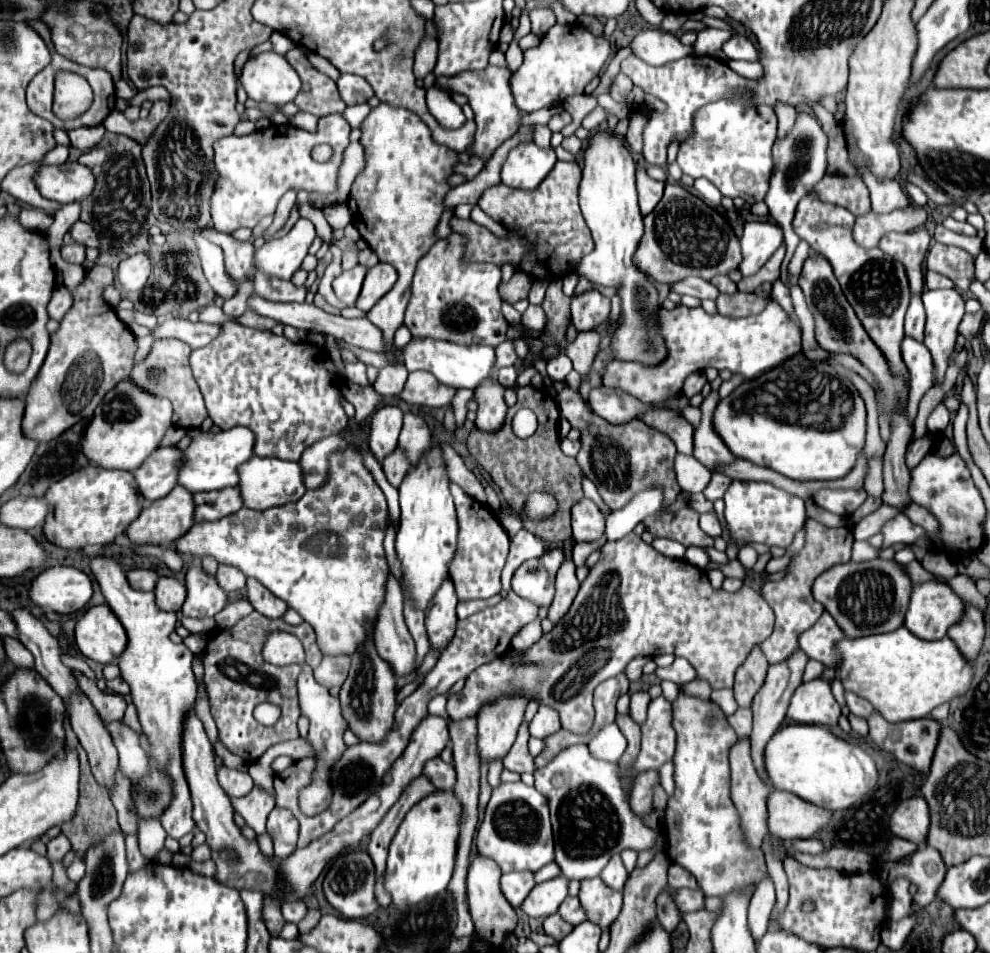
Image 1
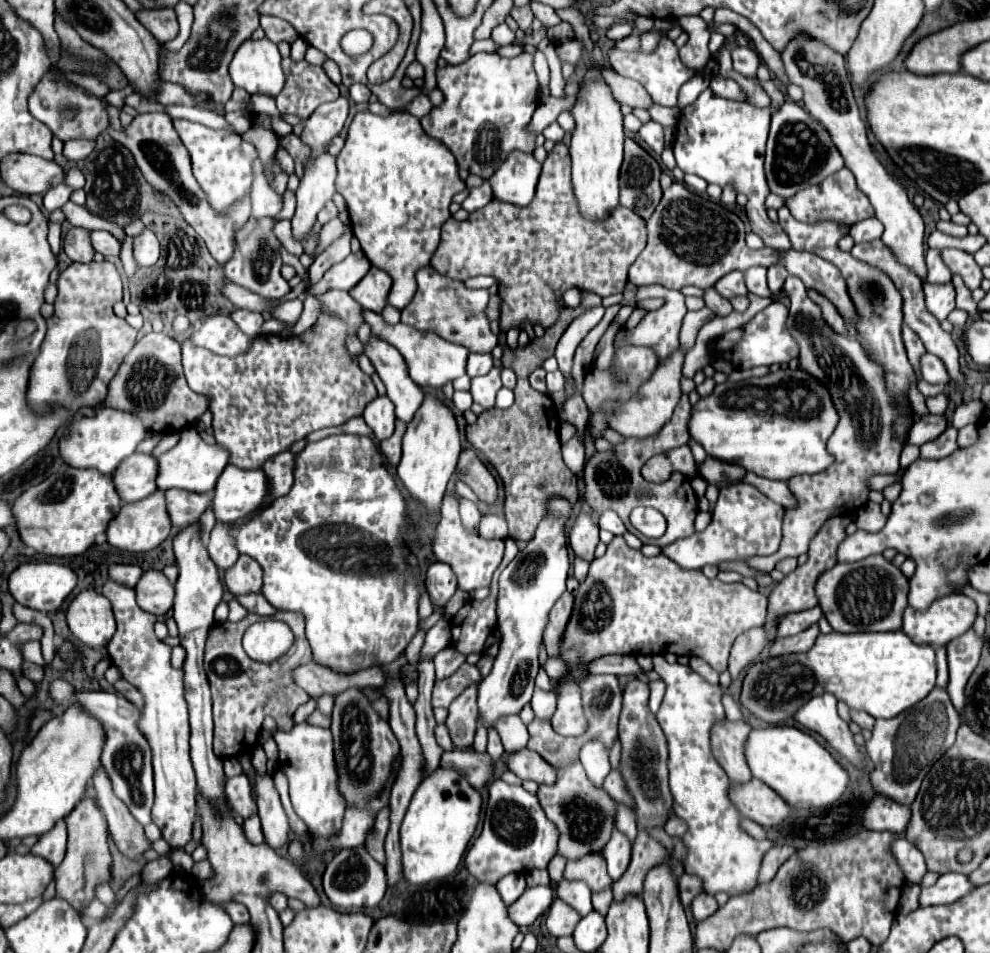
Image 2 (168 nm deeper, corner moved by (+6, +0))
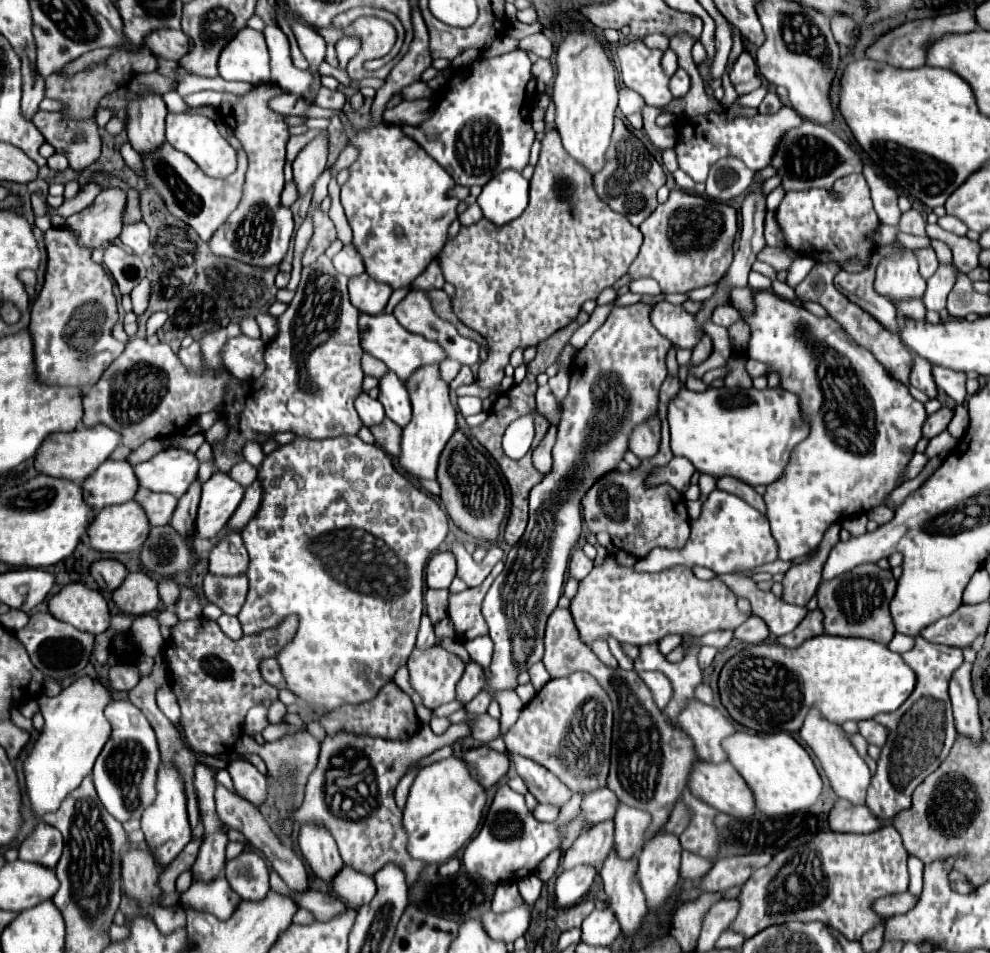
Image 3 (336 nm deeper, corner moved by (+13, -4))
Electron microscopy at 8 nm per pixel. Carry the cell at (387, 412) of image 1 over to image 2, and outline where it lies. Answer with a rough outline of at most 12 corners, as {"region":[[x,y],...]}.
{"region":[[375,397],[363,411],[377,443],[395,429],[389,397]]}

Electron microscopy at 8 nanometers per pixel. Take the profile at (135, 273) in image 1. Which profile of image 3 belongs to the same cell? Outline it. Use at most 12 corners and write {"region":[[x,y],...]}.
{"region":[[144,221],[126,223],[120,241],[136,255],[150,247],[150,229]]}

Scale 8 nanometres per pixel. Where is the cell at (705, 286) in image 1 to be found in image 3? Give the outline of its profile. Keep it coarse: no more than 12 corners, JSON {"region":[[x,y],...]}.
{"region":[[722,305],[722,327],[740,321],[740,313],[732,305]]}

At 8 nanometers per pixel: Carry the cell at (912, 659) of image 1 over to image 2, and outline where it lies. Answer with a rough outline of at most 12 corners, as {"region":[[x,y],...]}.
{"region":[[819,635],[753,663],[741,703],[783,723],[821,691],[875,719],[925,699],[935,647]]}

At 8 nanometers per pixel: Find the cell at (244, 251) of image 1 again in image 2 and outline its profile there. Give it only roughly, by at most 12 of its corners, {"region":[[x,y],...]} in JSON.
{"region":[[167,113],[109,135],[153,189],[177,205],[219,265],[233,257],[249,199],[209,207]]}

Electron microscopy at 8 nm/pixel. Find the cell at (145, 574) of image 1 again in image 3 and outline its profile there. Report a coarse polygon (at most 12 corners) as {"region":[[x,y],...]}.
{"region":[[116,559],[90,565],[90,575],[104,591],[114,591],[128,575]]}

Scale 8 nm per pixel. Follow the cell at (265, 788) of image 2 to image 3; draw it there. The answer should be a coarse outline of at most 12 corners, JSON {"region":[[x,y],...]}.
{"region":[[246,759],[228,763],[238,795],[266,799],[266,777]]}

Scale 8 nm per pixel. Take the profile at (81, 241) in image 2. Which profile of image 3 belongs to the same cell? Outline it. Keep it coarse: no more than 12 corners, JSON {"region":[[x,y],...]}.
{"region":[[104,189],[66,219],[80,243],[98,249],[122,231],[124,189]]}

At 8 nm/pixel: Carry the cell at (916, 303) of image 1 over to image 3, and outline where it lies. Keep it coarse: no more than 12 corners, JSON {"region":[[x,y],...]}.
{"region":[[914,357],[910,385],[938,399],[938,387],[932,377],[932,365]]}

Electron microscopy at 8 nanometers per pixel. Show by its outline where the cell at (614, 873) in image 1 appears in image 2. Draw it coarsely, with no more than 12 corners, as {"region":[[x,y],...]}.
{"region":[[613,831],[603,849],[607,873],[617,881],[629,865],[631,843]]}

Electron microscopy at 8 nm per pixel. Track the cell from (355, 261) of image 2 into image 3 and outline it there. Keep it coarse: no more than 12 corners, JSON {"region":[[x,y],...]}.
{"region":[[344,245],[332,257],[338,273],[364,273],[362,257],[354,245]]}

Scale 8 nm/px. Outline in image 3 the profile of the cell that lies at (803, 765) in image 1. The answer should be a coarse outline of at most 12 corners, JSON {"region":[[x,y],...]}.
{"region":[[742,728],[726,755],[758,811],[812,807],[822,779],[786,731]]}

